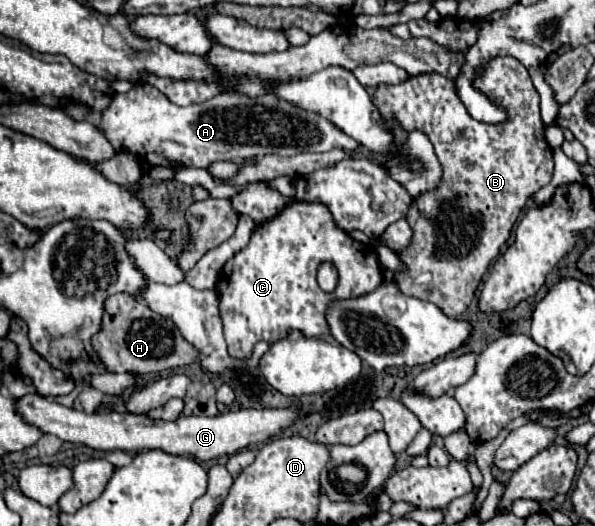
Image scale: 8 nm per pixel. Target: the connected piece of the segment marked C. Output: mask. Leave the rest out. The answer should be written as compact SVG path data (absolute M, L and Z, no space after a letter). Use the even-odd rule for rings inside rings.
M290 203L284 207L280 215L274 219L262 223L256 227L250 243L246 249L236 253L222 269L222 275L216 283L216 291L220 297L220 315L224 321L224 337L228 343L228 353L232 357L248 357L252 347L258 341L274 343L282 335L286 335L288 329L298 329L306 337L320 337L322 333L328 333L326 327L326 307L330 299L348 299L350 295L364 295L366 291L372 291L382 283L378 259L374 255L374 249L368 245L362 245L348 237L346 231L342 231L334 219L330 219L330 211L322 207L320 203ZM320 263L332 263L338 271L338 285L336 291L330 295L318 287L316 273Z

